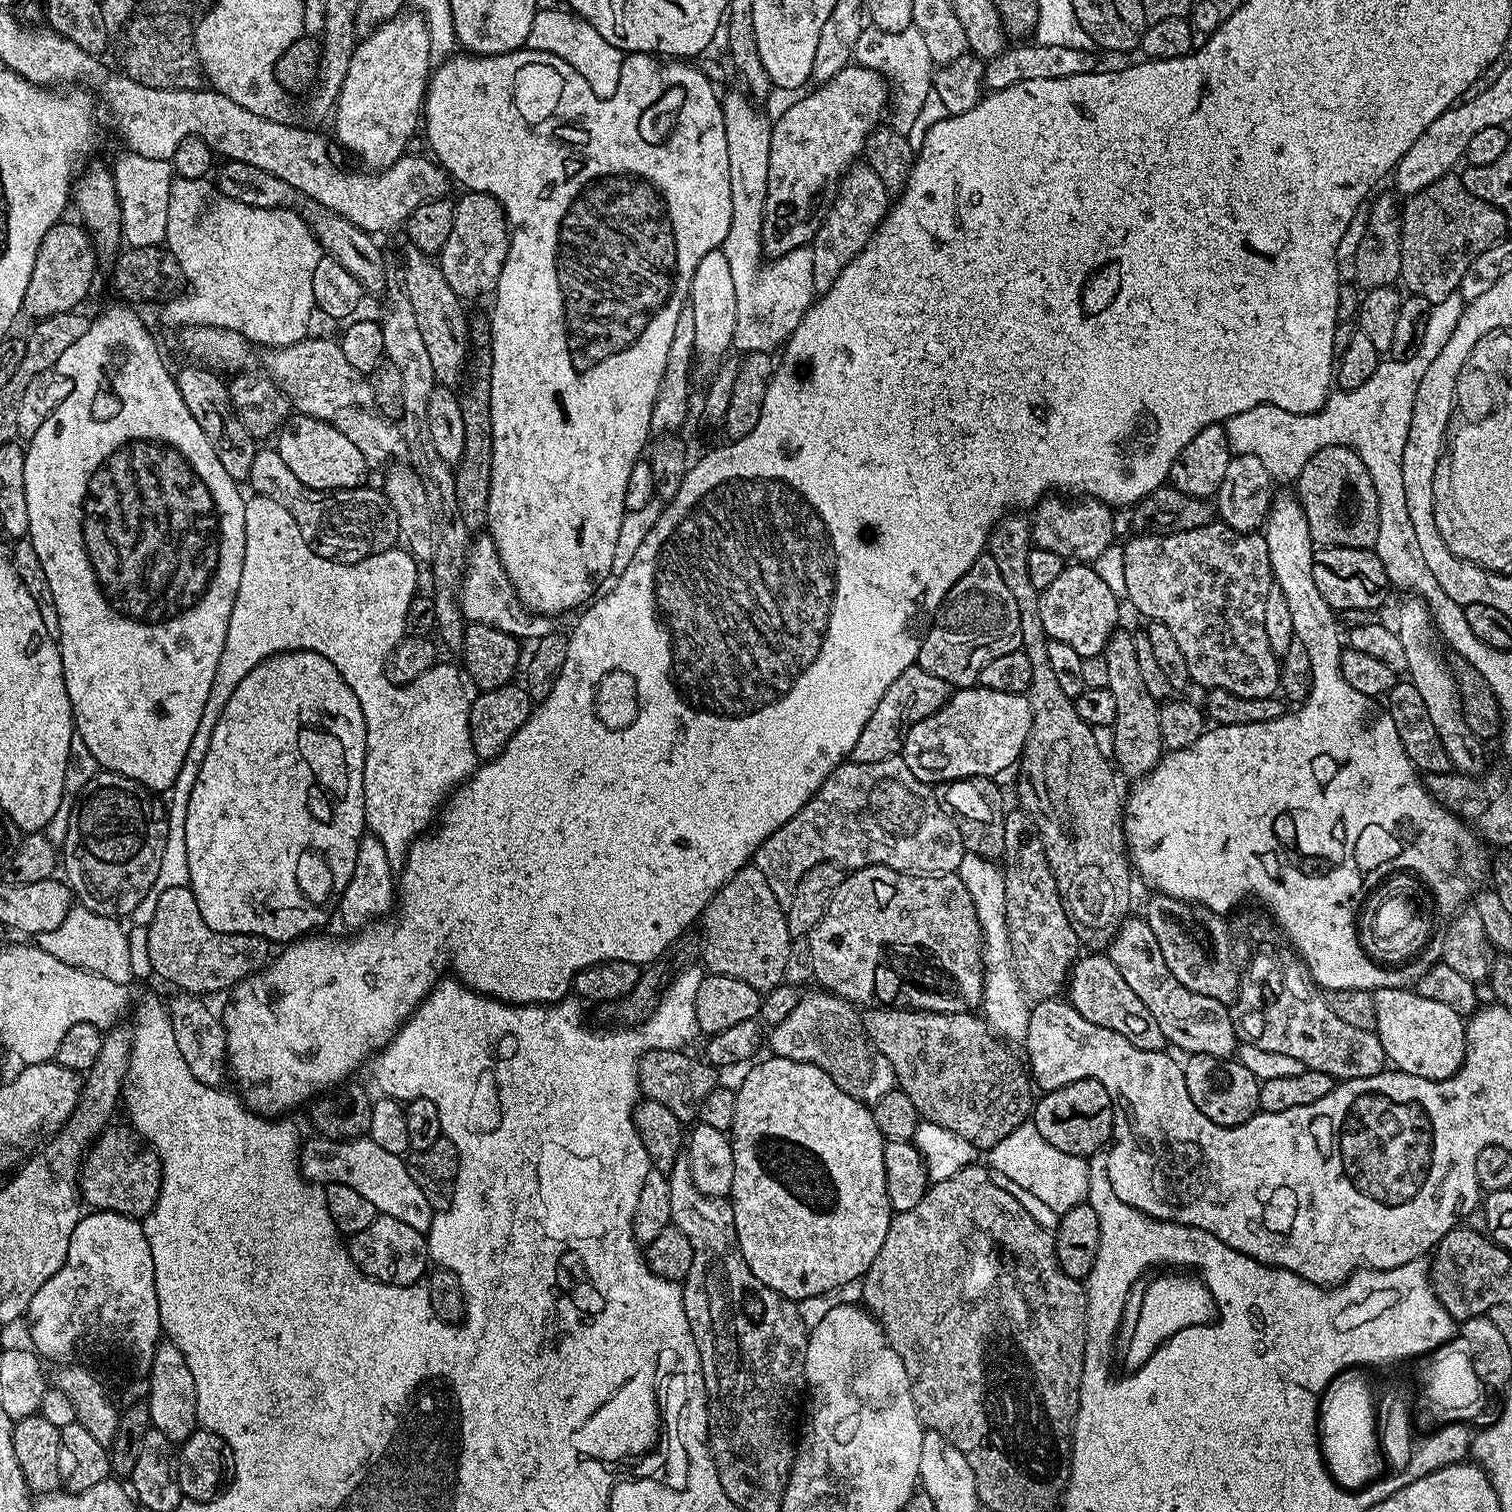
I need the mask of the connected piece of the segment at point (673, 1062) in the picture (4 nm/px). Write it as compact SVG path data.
M656 1048L646 1052L638 1066L641 1093L647 1099L662 1102L662 1106L666 1106L666 1110L670 1110L670 1114L674 1114L674 1118L678 1118L684 1126L691 1125L699 1117L702 1098L718 1086L717 1069L703 1059L695 1060L686 1053L684 1050Z

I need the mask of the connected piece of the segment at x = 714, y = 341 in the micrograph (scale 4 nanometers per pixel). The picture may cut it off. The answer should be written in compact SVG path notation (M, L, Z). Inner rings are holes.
M723 250L706 254L702 262L698 262L698 270L694 270L692 285L688 291L688 304L694 314L694 346L695 355L704 364L719 365L732 348L732 335L736 321L736 295L734 281L730 275L730 265L726 262Z

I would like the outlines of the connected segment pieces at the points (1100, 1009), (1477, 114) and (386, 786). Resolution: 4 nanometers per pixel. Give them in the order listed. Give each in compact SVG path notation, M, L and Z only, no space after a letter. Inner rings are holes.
M1106 954L1081 955L1072 965L1066 985L1066 1000L1072 1005L1086 1022L1094 1022L1094 1026L1102 1026L1106 1030L1114 1030L1122 1034L1134 1046L1151 1052L1165 1051L1166 1041L1158 1022L1154 1022L1154 1014L1146 1010L1142 998L1126 986L1126 978L1118 974L1118 966Z
M1476 100L1464 113L1459 112L1459 107L1453 106L1448 111L1442 113L1434 122L1430 122L1428 129L1406 150L1404 157L1394 169L1396 176L1397 193L1404 192L1405 197L1413 196L1415 192L1422 191L1426 186L1430 186L1438 178L1449 175L1456 163L1461 163L1464 155L1464 148L1470 142L1472 131L1477 128L1485 128L1497 123L1500 108L1496 104L1484 104Z
M252 494L245 499L244 509L246 510L246 562L242 562L242 582L238 582L238 594L234 598L234 610L230 610L230 626L226 630L226 646L222 650L222 658L218 658L218 670L214 670L214 686L210 686L210 698L206 698L206 710L202 710L202 722L198 722L198 730L194 733L194 738L190 742L190 750L186 750L186 762L182 762L182 770L178 770L178 778L170 790L172 801L167 801L166 804L168 814L166 850L162 850L162 866L158 866L158 878L156 879L156 888L160 892L188 887L190 862L186 862L186 814L190 806L192 787L198 778L198 770L202 766L202 758L210 746L210 734L214 730L214 726L218 722L226 702L230 702L230 694L234 694L238 682L242 682L242 678L246 678L246 674L250 674L250 670L254 670L254 666L258 666L263 660L268 659L270 656L276 656L280 652L295 652L299 650L301 652L317 652L322 654L322 658L329 660L338 670L338 674L342 674L346 686L350 686L350 690L354 690L354 694L358 698L358 706L362 706L362 714L366 722L366 746L368 747L363 764L364 822L371 835L376 836L378 842L382 842L382 846L386 846L386 854L393 866L403 865L412 841L433 823L434 817L441 811L442 805L447 801L450 793L459 788L478 767L478 757L470 738L470 710L472 706L470 695L468 696L467 690L464 689L466 680L462 675L461 669L457 665L456 669L452 664L437 662L434 667L426 670L426 674L422 674L417 680L401 684L396 683L397 685L392 684L391 678L384 673L384 663L386 665L389 663L392 653L395 652L397 646L399 646L401 640L406 635L406 612L409 609L411 600L418 594L418 588L416 588L416 567L418 567L418 561L416 557L403 547L397 546L385 552L388 556L388 574L390 574L390 578L386 574L382 574L382 582L380 582L380 574L378 574L378 566L376 566L376 574L374 574L374 568L372 568L372 572L368 576L370 580L342 580L340 582L338 580L337 563L325 563L324 560L316 560L316 556L312 556L308 552L306 538L302 538L302 530L298 530L298 522L294 522L294 517L290 515L290 510L286 510L286 506L278 506L278 502L274 502L274 498Z

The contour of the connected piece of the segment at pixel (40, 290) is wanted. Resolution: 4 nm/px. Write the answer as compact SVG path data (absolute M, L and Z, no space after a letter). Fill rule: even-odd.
M79 223L55 224L46 238L42 238L38 258L34 258L34 274L30 274L30 282L26 285L23 315L37 321L79 309L96 280L96 264L98 257L92 237Z

